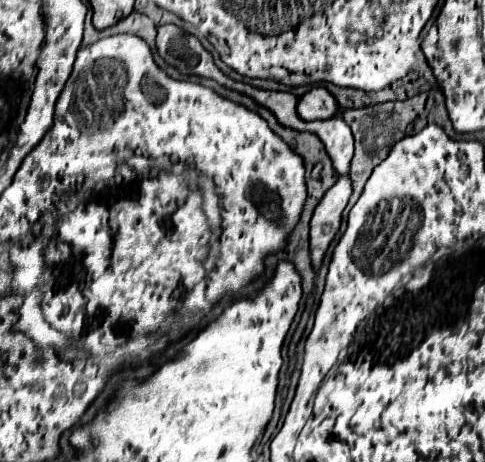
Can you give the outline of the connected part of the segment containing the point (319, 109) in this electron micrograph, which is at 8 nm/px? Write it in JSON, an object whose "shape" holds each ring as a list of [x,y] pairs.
{"shape":[[[318,86],[300,98],[298,112],[302,120],[324,120],[336,116],[340,112],[340,106],[324,86]]]}

